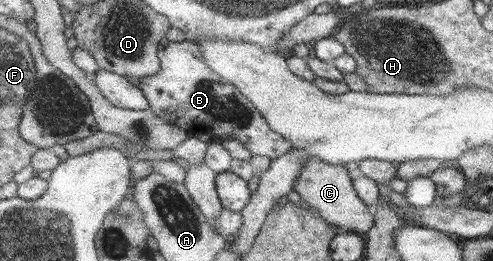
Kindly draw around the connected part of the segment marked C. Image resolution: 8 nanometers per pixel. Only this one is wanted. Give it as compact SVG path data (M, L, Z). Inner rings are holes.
M311 156L305 163L298 183L294 186L296 191L321 217L331 225L339 227L340 233L354 231L355 233L367 233L375 225L376 218L365 202L359 198L354 187L354 181L349 177L349 171L345 165L333 165L319 157Z

